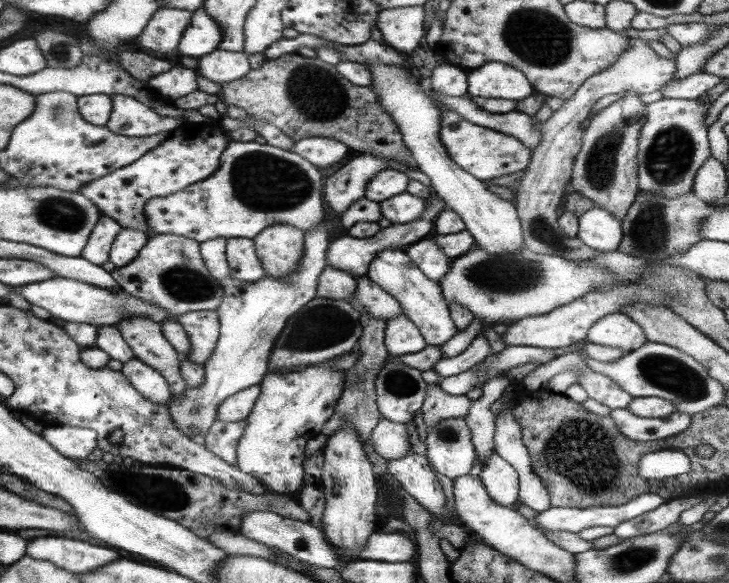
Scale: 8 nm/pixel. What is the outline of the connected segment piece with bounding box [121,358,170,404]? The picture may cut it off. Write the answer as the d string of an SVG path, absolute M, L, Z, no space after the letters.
M138 358L123 363L121 372L144 398L158 404L170 401L170 389L166 379L160 375L160 372L150 368Z

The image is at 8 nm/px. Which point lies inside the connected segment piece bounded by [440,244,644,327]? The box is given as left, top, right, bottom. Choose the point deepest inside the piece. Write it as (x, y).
(504, 289)

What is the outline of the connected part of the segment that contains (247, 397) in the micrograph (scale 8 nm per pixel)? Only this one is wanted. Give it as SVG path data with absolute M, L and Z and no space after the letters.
M260 384L249 386L236 394L231 394L216 410L216 419L222 422L244 420L253 410L253 404L260 394Z

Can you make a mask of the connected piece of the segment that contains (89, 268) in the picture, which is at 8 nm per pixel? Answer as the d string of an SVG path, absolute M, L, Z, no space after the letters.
M46 249L42 250L40 256L42 260L38 262L54 270L58 277L76 279L108 289L108 291L120 291L120 286L114 280L111 272L106 271L102 266L92 264L81 256L58 256Z

